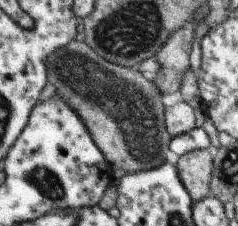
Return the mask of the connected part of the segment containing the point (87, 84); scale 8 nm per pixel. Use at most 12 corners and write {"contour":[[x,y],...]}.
{"contour":[[85,40],[49,82],[113,168],[161,168],[172,150],[153,76]]}

